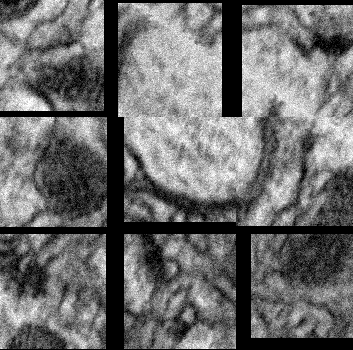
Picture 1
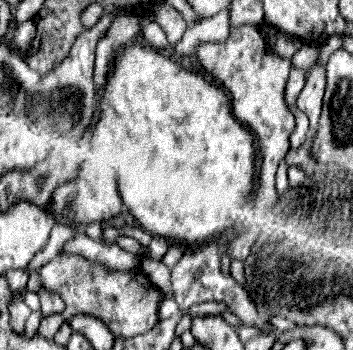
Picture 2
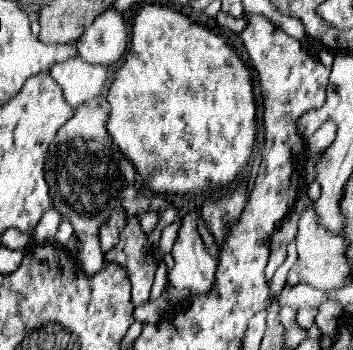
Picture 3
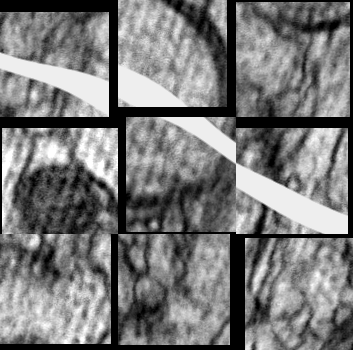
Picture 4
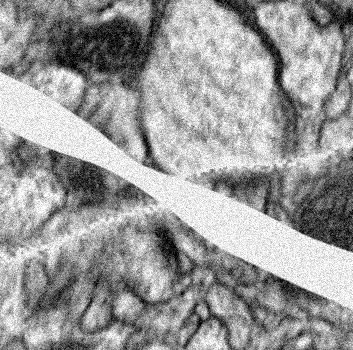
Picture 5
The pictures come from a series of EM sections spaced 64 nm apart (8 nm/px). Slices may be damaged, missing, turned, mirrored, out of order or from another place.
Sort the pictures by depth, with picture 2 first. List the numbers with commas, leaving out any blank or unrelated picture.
2, 5, 1, 3, 4

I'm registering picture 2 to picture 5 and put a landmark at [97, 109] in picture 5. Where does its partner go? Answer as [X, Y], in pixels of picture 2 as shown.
[63, 169]

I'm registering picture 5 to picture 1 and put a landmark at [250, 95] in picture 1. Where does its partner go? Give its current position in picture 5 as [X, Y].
[256, 60]

